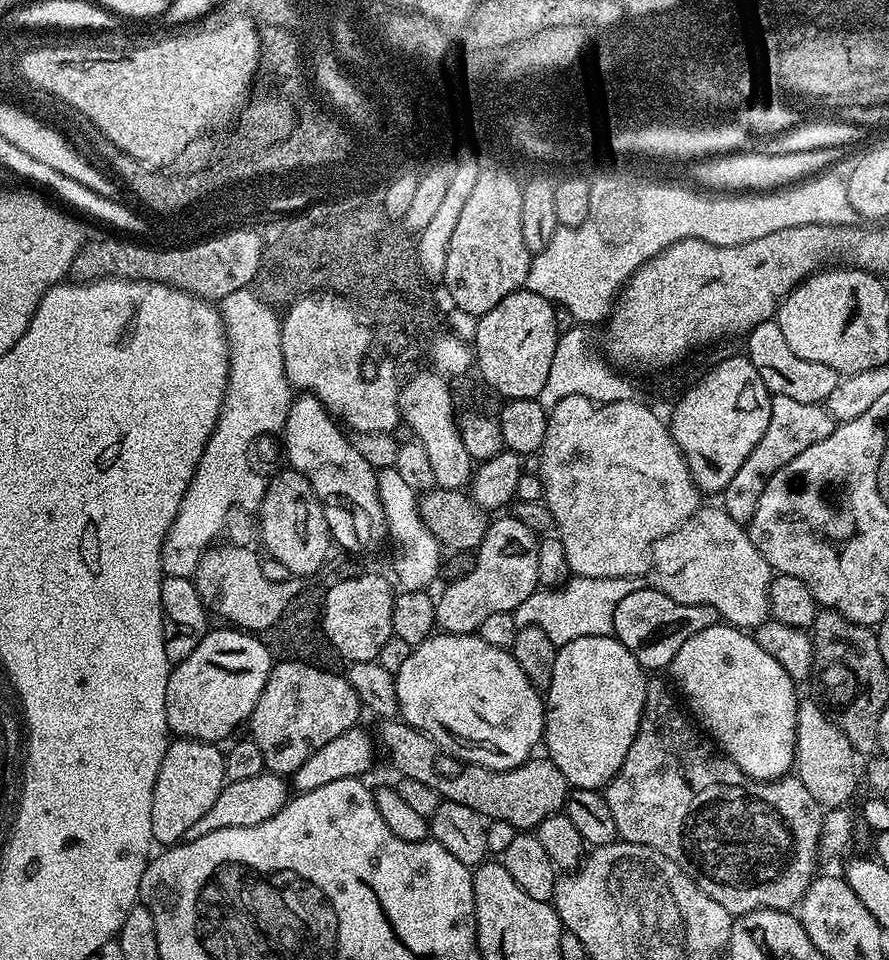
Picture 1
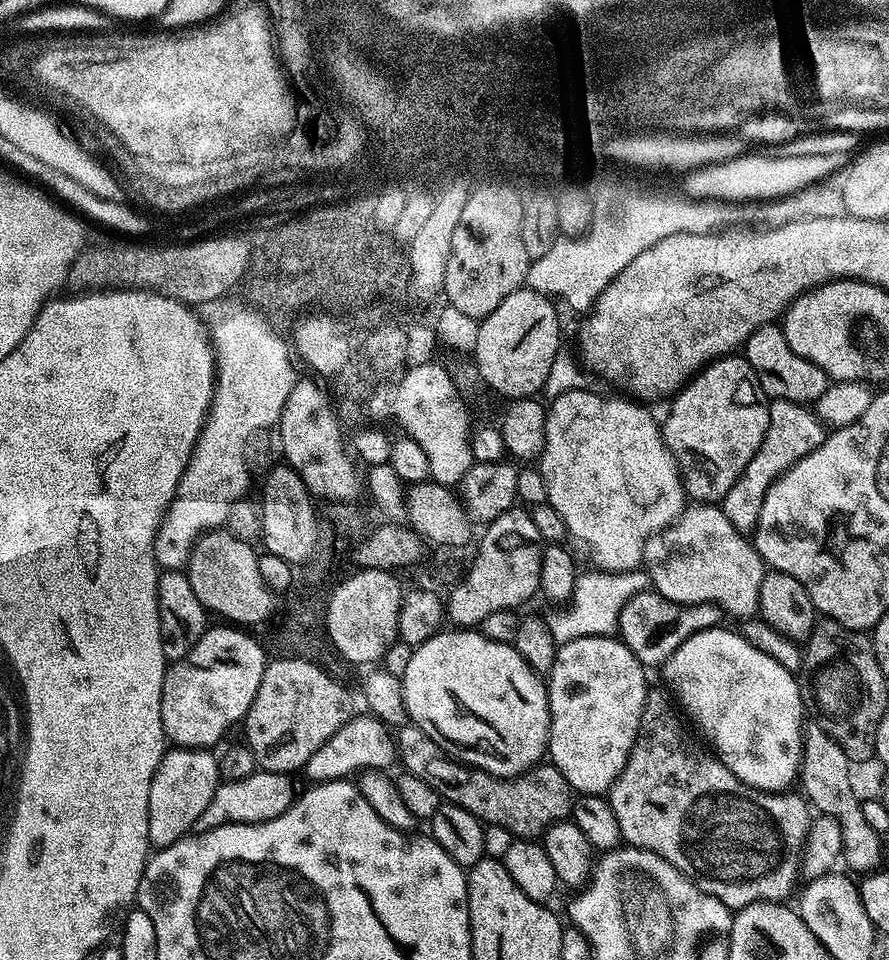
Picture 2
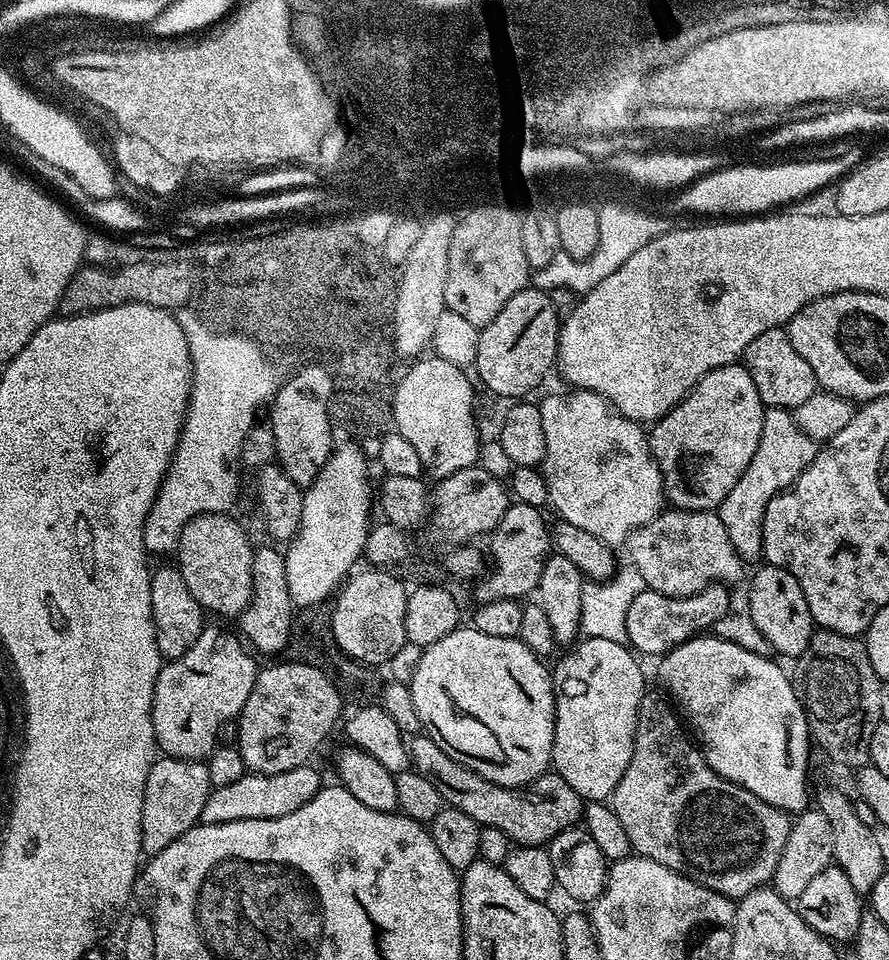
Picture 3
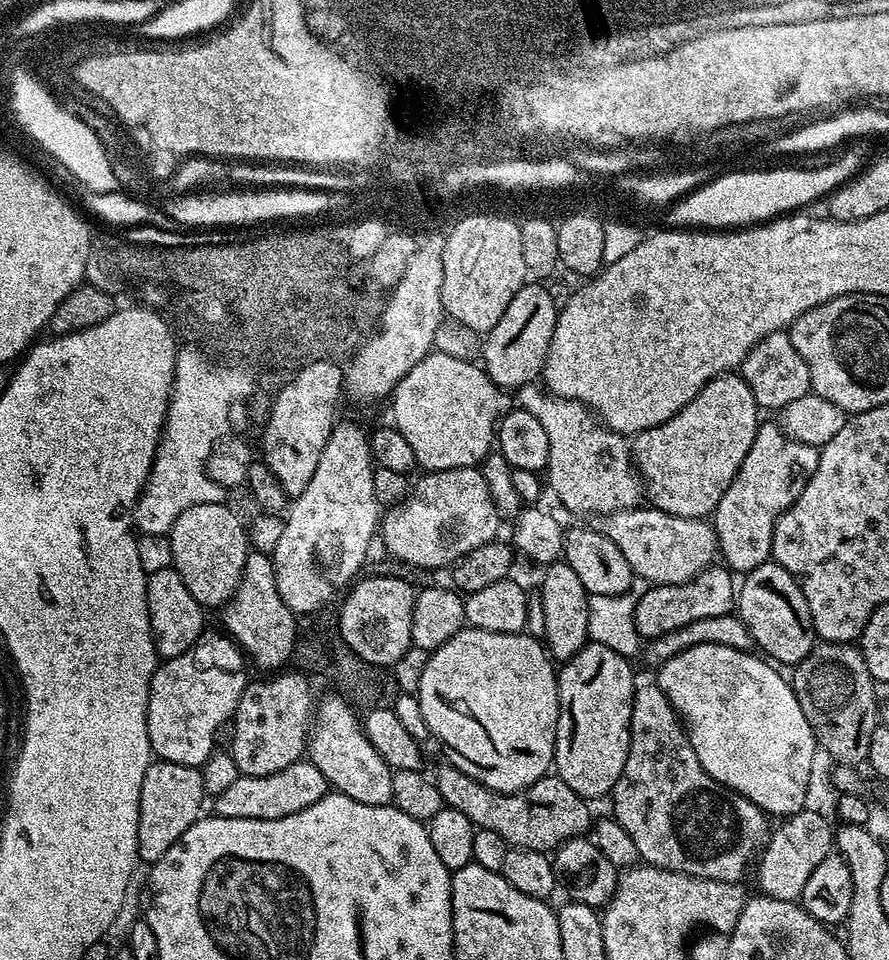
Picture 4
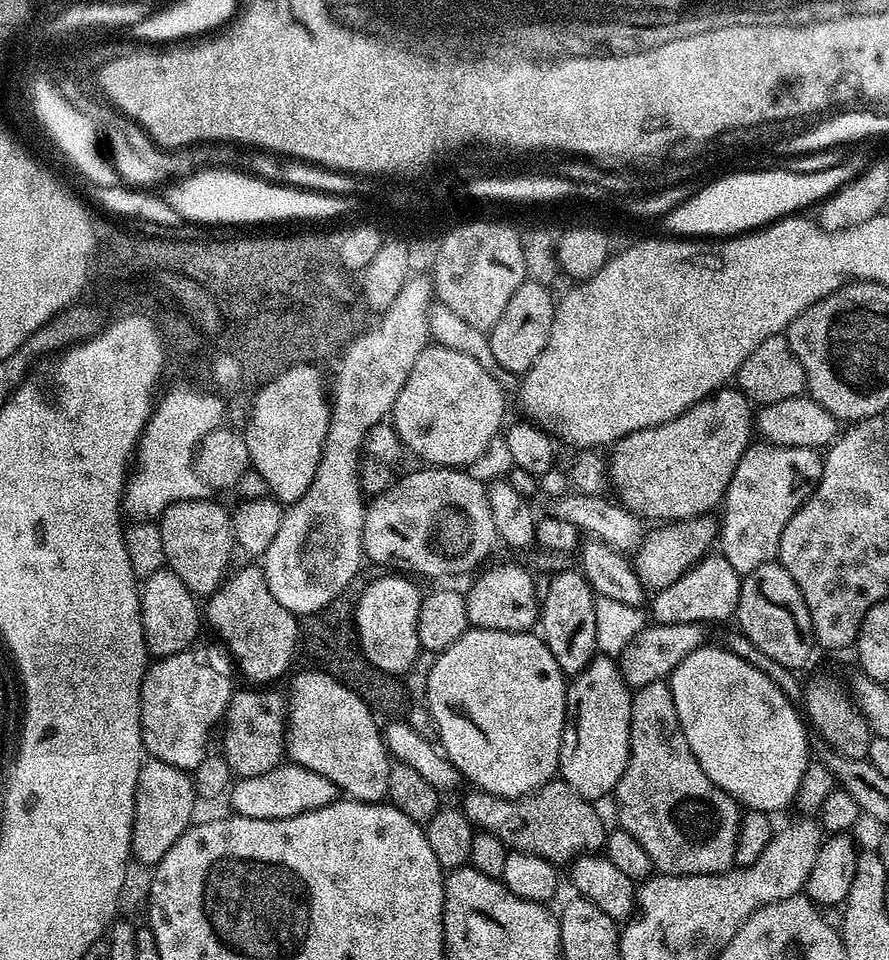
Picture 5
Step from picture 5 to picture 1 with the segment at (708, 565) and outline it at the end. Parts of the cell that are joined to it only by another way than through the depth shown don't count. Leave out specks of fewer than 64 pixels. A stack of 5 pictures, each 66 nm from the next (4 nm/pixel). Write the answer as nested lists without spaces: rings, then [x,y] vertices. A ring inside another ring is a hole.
[[[642,586],[634,590],[634,594],[626,594],[622,602],[618,602],[618,610],[614,610],[614,626],[612,627],[616,639],[626,646],[634,654],[634,658],[641,668],[667,669],[672,663],[674,654],[682,650],[685,642],[690,642],[694,634],[702,634],[710,626],[718,622],[714,606],[705,604],[687,604],[686,602],[674,602],[659,587]]]

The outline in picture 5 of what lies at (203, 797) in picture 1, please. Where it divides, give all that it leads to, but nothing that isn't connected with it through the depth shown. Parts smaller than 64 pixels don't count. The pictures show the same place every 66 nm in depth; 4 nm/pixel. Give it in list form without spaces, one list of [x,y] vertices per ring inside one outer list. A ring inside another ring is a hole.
[[[145,759],[142,770],[138,774],[136,797],[134,798],[134,824],[132,826],[132,854],[131,859],[140,864],[154,866],[164,857],[166,850],[178,842],[178,838],[193,823],[192,811],[198,805],[196,787],[192,785],[191,775],[178,766],[170,766],[161,760]]]

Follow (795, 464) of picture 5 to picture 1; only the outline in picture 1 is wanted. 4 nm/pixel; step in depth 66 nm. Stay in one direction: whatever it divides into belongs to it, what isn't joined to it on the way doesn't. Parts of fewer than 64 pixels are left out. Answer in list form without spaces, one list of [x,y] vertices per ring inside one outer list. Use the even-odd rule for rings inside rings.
[[[773,396],[770,406],[770,426],[766,426],[766,434],[750,450],[750,455],[746,457],[746,462],[738,466],[738,474],[730,478],[728,485],[724,487],[722,493],[722,507],[734,522],[742,525],[748,525],[754,518],[754,510],[758,510],[758,498],[762,498],[762,490],[766,490],[766,482],[782,466],[786,466],[806,446],[814,446],[814,442],[822,442],[822,438],[829,436],[836,429],[837,420],[828,413],[824,404],[811,404],[810,402],[798,402],[795,398],[786,398],[785,396]]]

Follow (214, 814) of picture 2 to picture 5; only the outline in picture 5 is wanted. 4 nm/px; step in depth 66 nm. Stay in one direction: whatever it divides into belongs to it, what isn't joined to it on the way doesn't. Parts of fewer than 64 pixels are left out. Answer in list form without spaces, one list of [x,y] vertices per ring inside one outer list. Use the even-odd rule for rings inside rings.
[[[281,762],[274,770],[266,770],[266,774],[239,777],[231,785],[231,796],[231,811],[235,815],[259,820],[285,820],[310,810],[322,810],[322,806],[330,806],[335,800],[341,799],[342,793],[334,782],[330,782],[330,778],[322,778],[322,774],[306,770],[306,766]]]

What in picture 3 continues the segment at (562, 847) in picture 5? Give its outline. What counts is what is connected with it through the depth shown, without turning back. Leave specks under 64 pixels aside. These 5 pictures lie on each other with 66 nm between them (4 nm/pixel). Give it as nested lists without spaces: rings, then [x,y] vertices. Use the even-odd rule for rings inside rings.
[[[416,734],[407,741],[408,758],[411,767],[422,778],[430,778],[438,794],[442,794],[445,805],[462,810],[462,814],[470,814],[474,822],[481,828],[495,826],[502,830],[506,838],[512,840],[513,845],[534,846],[535,848],[547,845],[548,841],[567,828],[577,827],[584,815],[585,801],[567,784],[555,770],[549,770],[529,784],[521,788],[507,788],[498,786],[454,762],[427,734]]]

